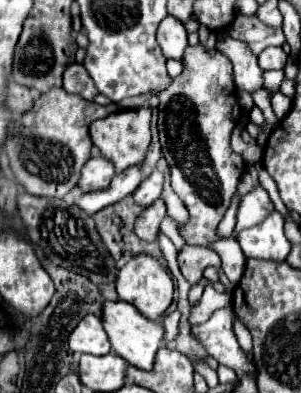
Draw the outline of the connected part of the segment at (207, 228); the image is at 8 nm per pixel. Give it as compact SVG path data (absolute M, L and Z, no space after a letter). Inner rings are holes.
M200 44L187 46L182 56L182 74L172 80L172 84L158 96L158 130L162 156L166 158L172 172L172 188L188 208L188 222L180 228L180 236L186 244L208 246L216 238L216 226L224 218L224 212L230 206L230 198L236 192L236 186L244 174L244 160L230 148L230 134L240 118L240 106L236 100L232 64L222 52L206 52Z

